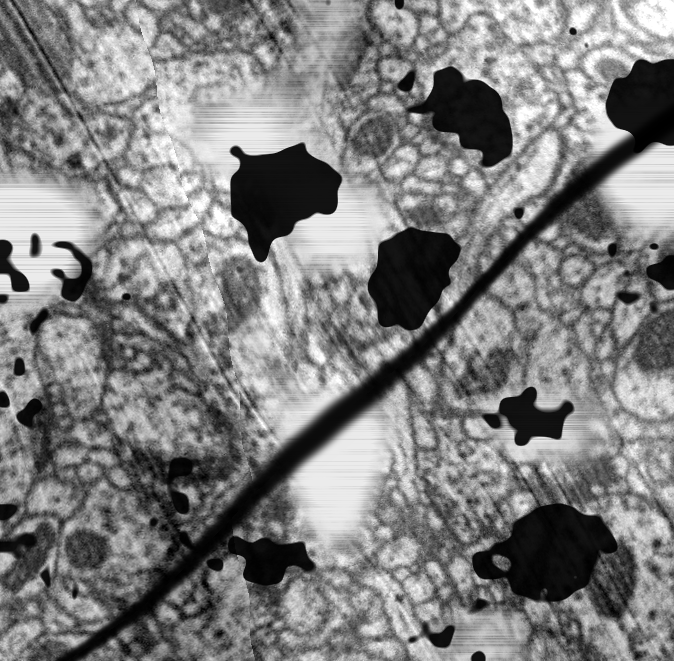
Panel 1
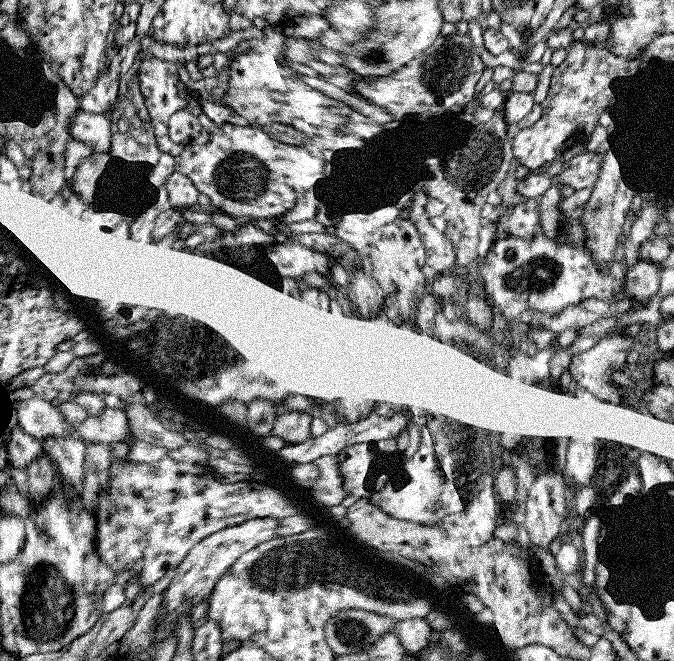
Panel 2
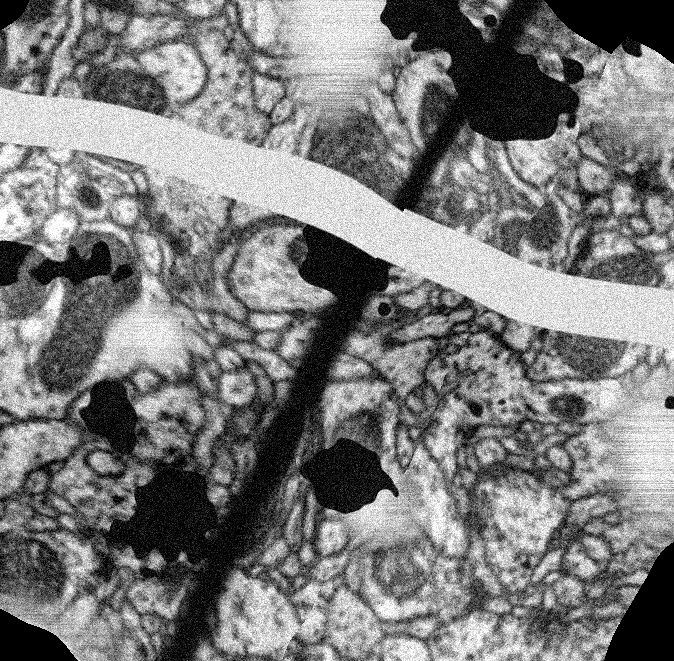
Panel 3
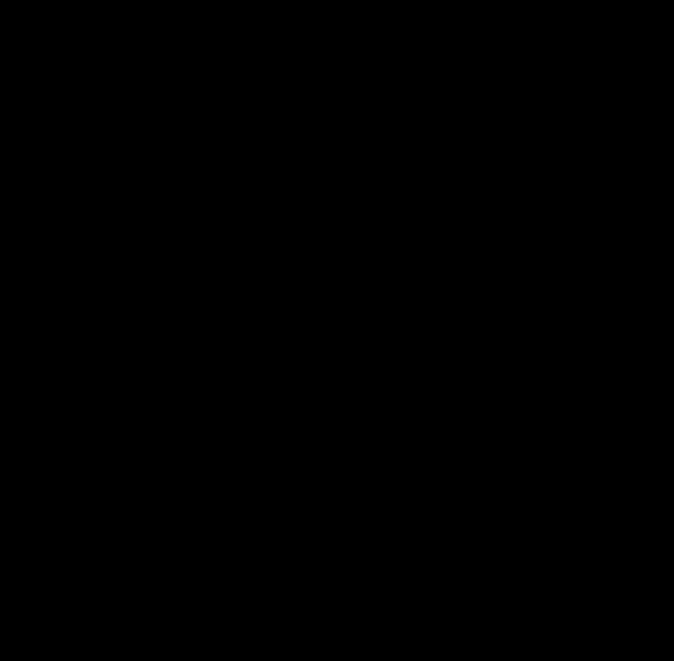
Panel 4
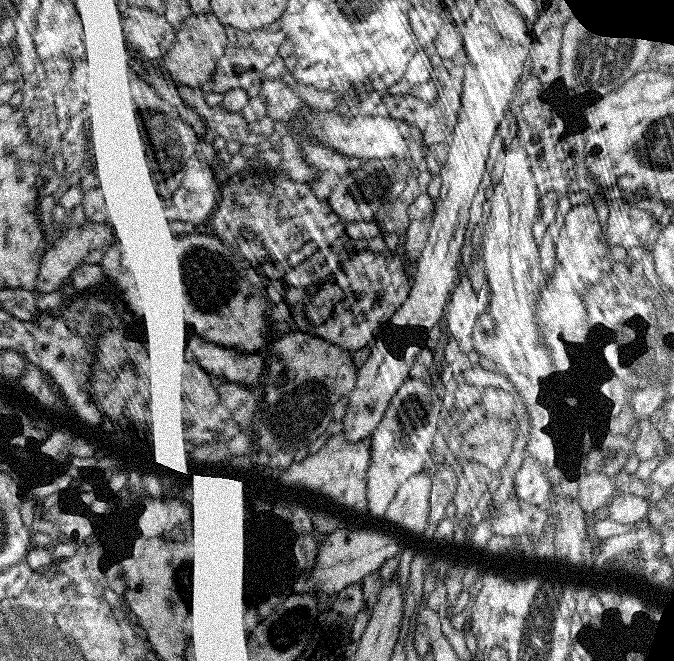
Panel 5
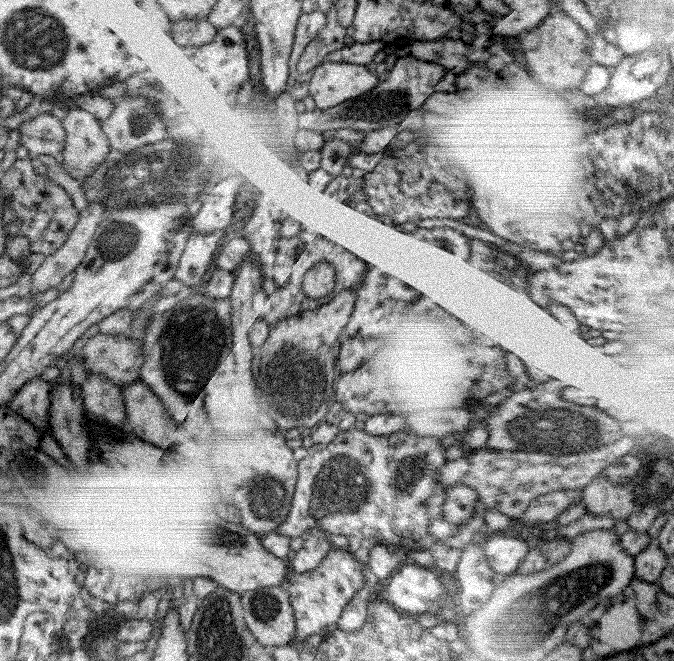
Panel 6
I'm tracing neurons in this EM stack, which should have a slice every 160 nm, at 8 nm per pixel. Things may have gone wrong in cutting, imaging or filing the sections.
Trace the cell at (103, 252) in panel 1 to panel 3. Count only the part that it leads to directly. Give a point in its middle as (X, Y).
(424, 490)

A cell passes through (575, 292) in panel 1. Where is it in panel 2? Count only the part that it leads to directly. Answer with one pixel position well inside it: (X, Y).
(158, 515)

